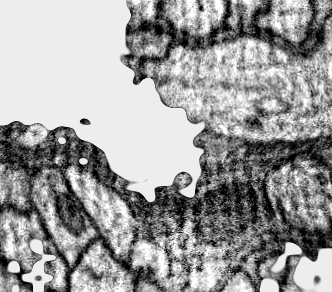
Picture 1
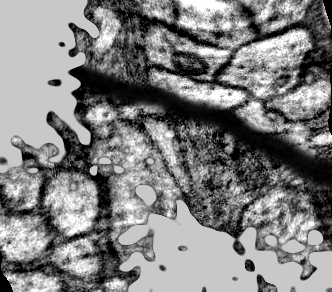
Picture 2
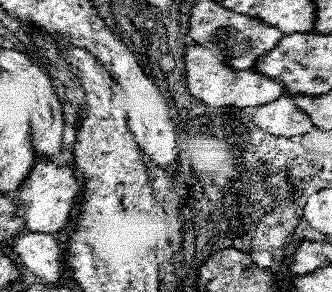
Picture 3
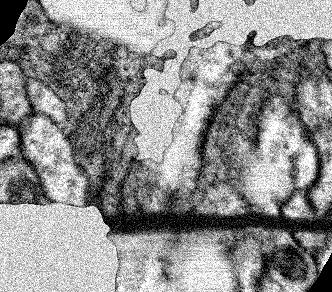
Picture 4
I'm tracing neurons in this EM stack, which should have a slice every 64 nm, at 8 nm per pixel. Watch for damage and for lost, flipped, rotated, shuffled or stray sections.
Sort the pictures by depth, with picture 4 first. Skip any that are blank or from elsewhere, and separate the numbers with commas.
4, 3, 2, 1

